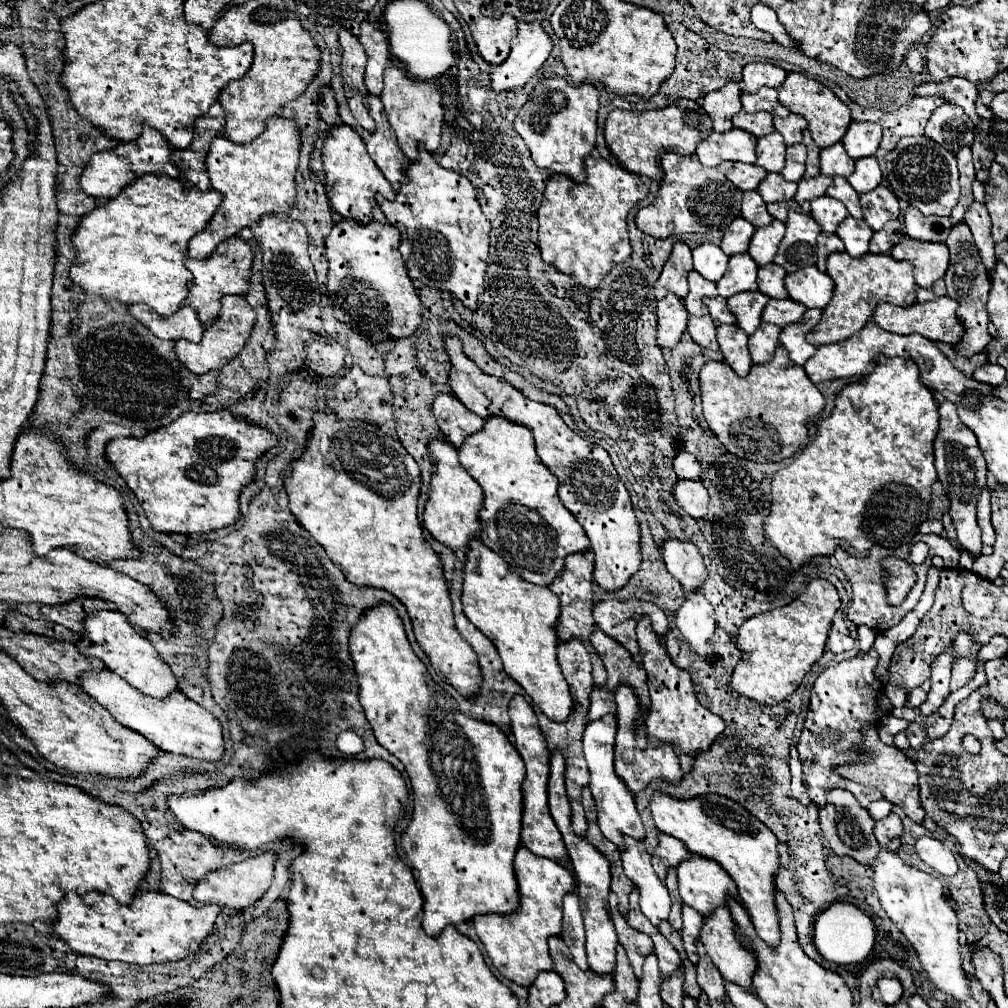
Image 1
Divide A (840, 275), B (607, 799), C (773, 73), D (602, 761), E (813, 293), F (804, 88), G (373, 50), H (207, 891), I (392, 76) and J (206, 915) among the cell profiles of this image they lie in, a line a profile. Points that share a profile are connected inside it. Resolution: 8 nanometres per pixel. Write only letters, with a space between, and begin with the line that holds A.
A
B D
C
E
F
G
H
I
J

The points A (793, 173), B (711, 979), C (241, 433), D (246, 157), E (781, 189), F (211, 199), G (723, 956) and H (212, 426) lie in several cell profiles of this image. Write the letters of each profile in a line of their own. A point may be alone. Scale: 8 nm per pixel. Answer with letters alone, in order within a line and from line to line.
A
B
C H
D
E
F
G

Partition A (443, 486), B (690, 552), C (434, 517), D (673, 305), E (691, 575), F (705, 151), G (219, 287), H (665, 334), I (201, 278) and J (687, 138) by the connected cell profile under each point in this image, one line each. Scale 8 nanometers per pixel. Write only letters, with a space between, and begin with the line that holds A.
A C
B E
D H
F
G I
J

